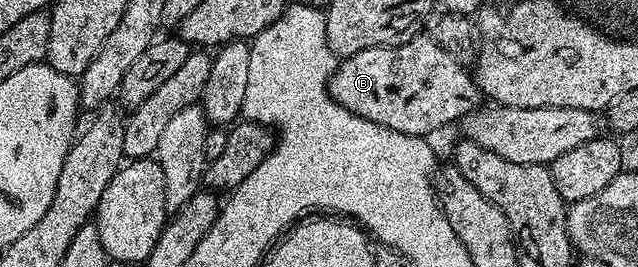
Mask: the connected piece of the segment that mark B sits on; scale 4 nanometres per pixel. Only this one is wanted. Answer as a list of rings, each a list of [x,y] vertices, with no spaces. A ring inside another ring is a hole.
[[[417,35],[404,45],[383,45],[370,47],[366,51],[358,51],[358,55],[343,58],[337,64],[336,71],[328,81],[328,94],[339,105],[346,107],[354,115],[366,119],[370,123],[378,123],[390,131],[398,131],[402,135],[427,138],[428,133],[440,129],[443,125],[455,126],[468,113],[473,113],[481,104],[482,94],[476,86],[473,74],[468,73],[463,64],[450,55],[450,51],[442,51],[433,37]]]

